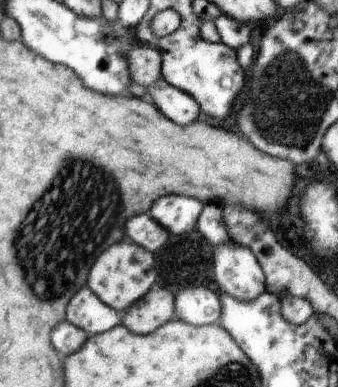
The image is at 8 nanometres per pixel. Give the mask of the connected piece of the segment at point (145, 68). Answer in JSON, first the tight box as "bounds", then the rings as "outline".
{"bounds":[127,43,164,104],"outline":[[[142,43],[127,53],[127,62],[134,82],[129,86],[131,95],[152,104],[153,98],[149,96],[147,86],[153,86],[155,82],[164,78],[161,52],[149,44]]]}

